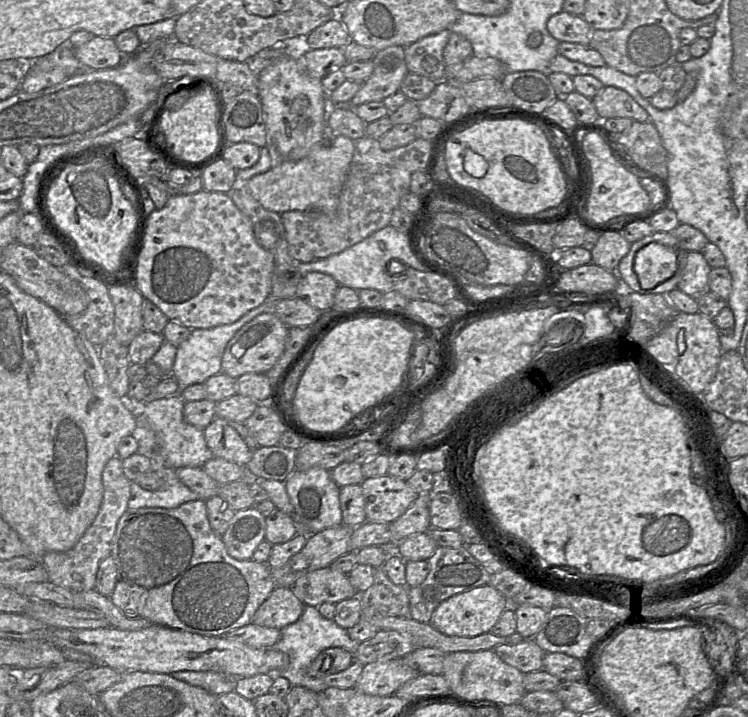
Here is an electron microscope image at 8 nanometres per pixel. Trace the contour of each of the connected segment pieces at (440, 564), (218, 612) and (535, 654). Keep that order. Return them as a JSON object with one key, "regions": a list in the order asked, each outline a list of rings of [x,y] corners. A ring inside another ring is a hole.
{"regions":[[[[438,546],[427,559],[430,571],[425,580],[418,586],[408,588],[410,617],[422,623],[429,623],[437,606],[444,600],[489,584],[492,574],[468,551],[467,546]]],[[[205,500],[176,508],[129,510],[118,521],[111,556],[117,567],[111,602],[127,617],[143,618],[202,636],[220,636],[249,623],[274,590],[271,567],[231,557],[209,524]]],[[[525,639],[516,645],[500,644],[493,650],[505,663],[523,673],[541,670],[546,653],[534,639]]]]}

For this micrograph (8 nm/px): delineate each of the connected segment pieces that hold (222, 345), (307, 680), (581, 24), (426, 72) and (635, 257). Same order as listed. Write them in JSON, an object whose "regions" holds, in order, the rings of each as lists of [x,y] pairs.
{"regions":[[[[270,296],[258,307],[244,314],[240,319],[231,323],[219,325],[212,328],[191,329],[186,340],[177,346],[176,357],[173,365],[172,375],[177,379],[178,390],[182,392],[190,385],[204,383],[208,378],[222,371],[222,357],[228,342],[236,332],[259,314],[273,312],[274,304],[282,300]]],[[[305,605],[300,618],[281,630],[279,641],[273,648],[286,653],[289,656],[289,665],[282,672],[276,674],[286,678],[291,686],[303,686],[315,693],[326,689],[321,681],[324,677],[313,678],[307,675],[307,668],[318,654],[327,648],[343,648],[354,654],[361,642],[350,638],[348,631],[338,626],[333,620],[324,618],[317,607]]],[[[561,11],[551,16],[546,27],[548,32],[559,42],[589,45],[592,28],[582,16],[575,16]]],[[[444,29],[405,46],[405,62],[408,72],[422,75],[434,82],[444,80],[443,49],[450,34],[449,29]]],[[[653,232],[635,241],[616,268],[620,289],[641,294],[663,294],[676,289],[686,266],[687,252],[678,247],[671,232]]]]}

